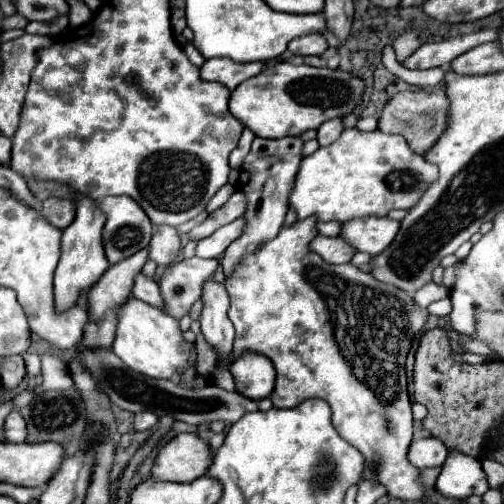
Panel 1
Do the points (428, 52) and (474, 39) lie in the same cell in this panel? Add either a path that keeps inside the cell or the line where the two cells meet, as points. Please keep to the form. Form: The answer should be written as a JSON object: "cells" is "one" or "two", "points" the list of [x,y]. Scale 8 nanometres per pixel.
{"cells":"one","points":[[428,50],[449,47]]}

